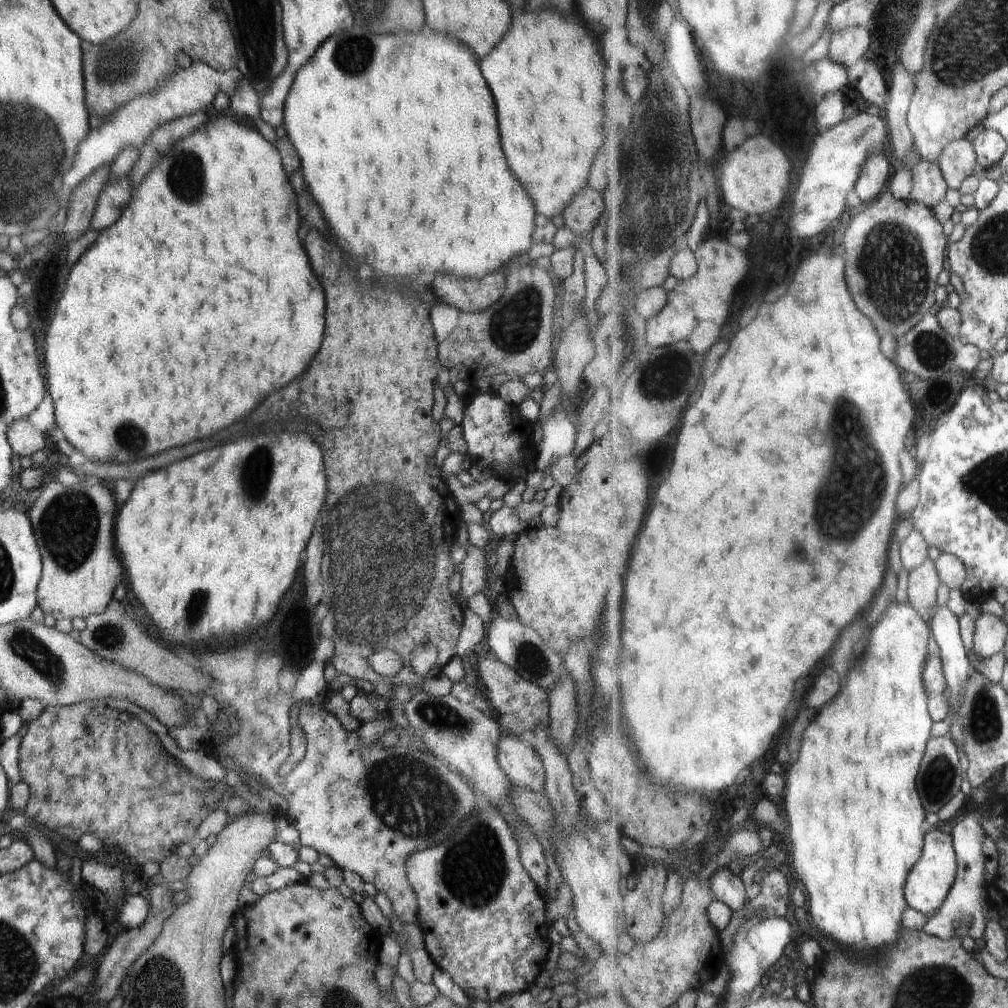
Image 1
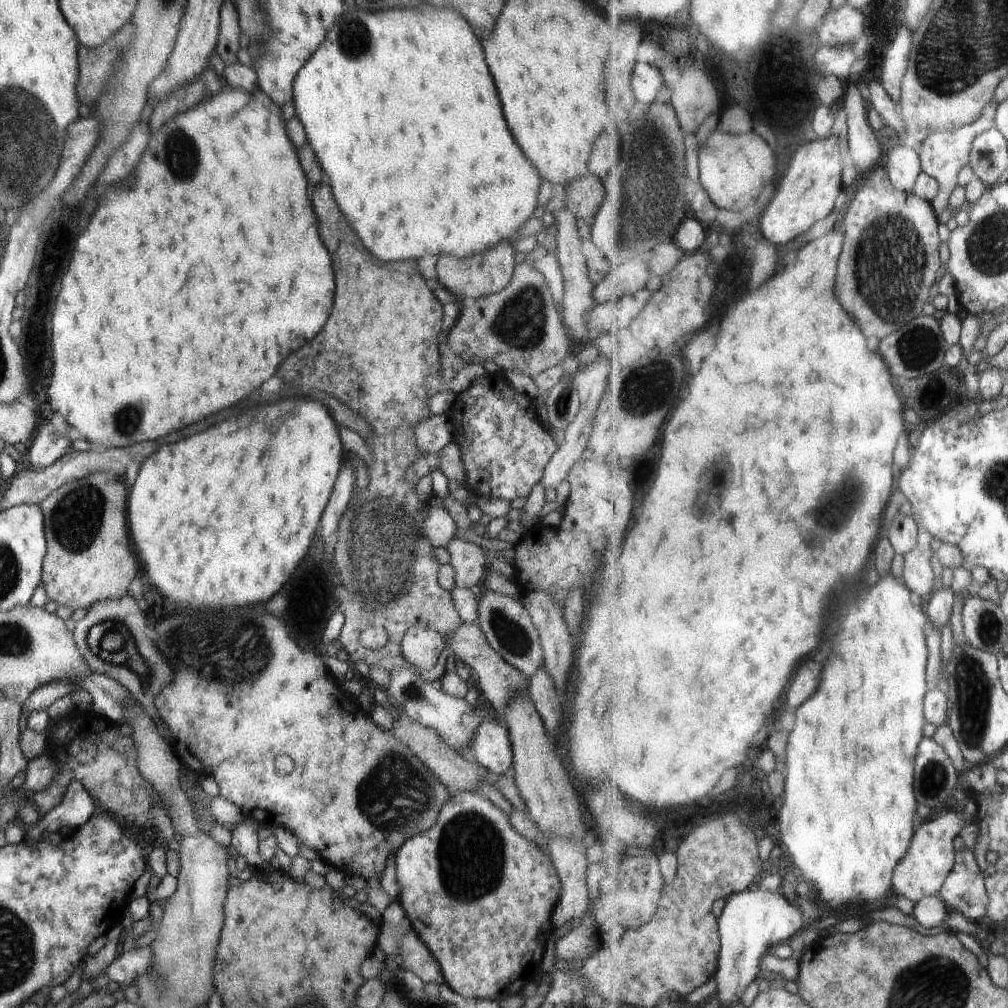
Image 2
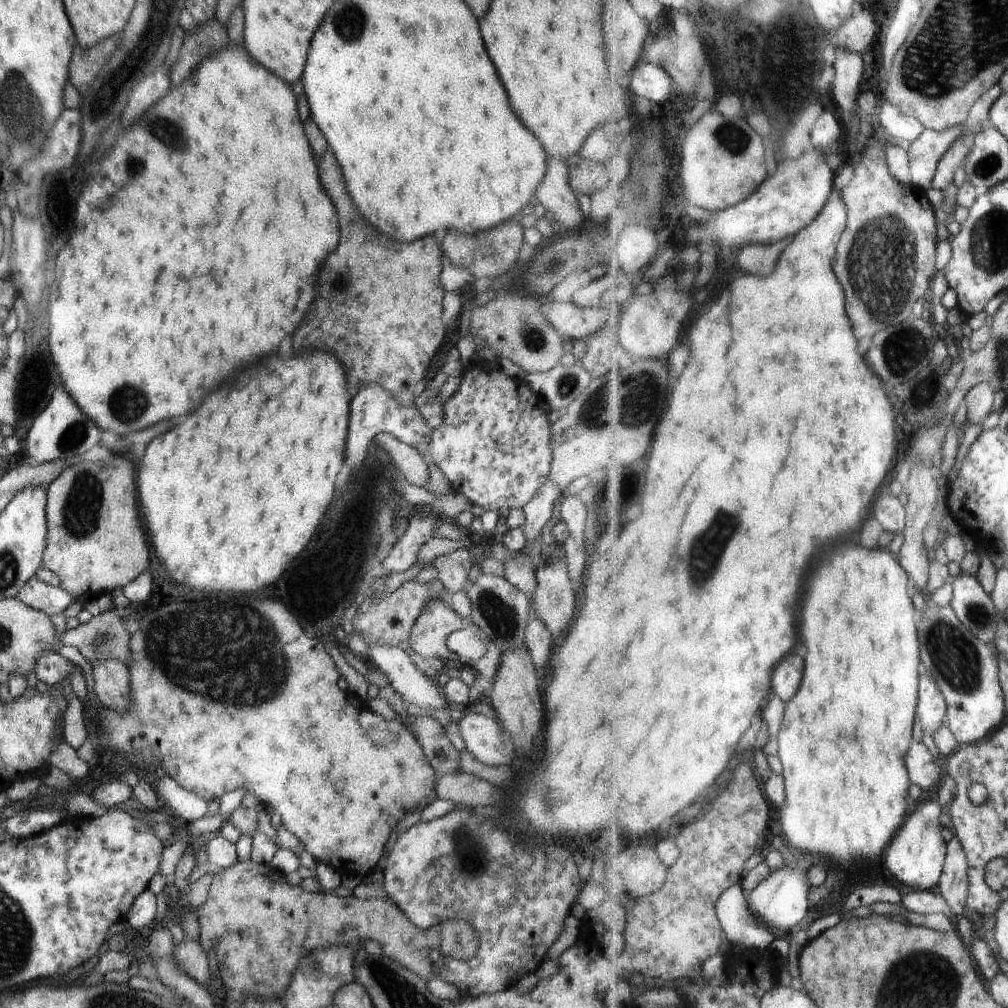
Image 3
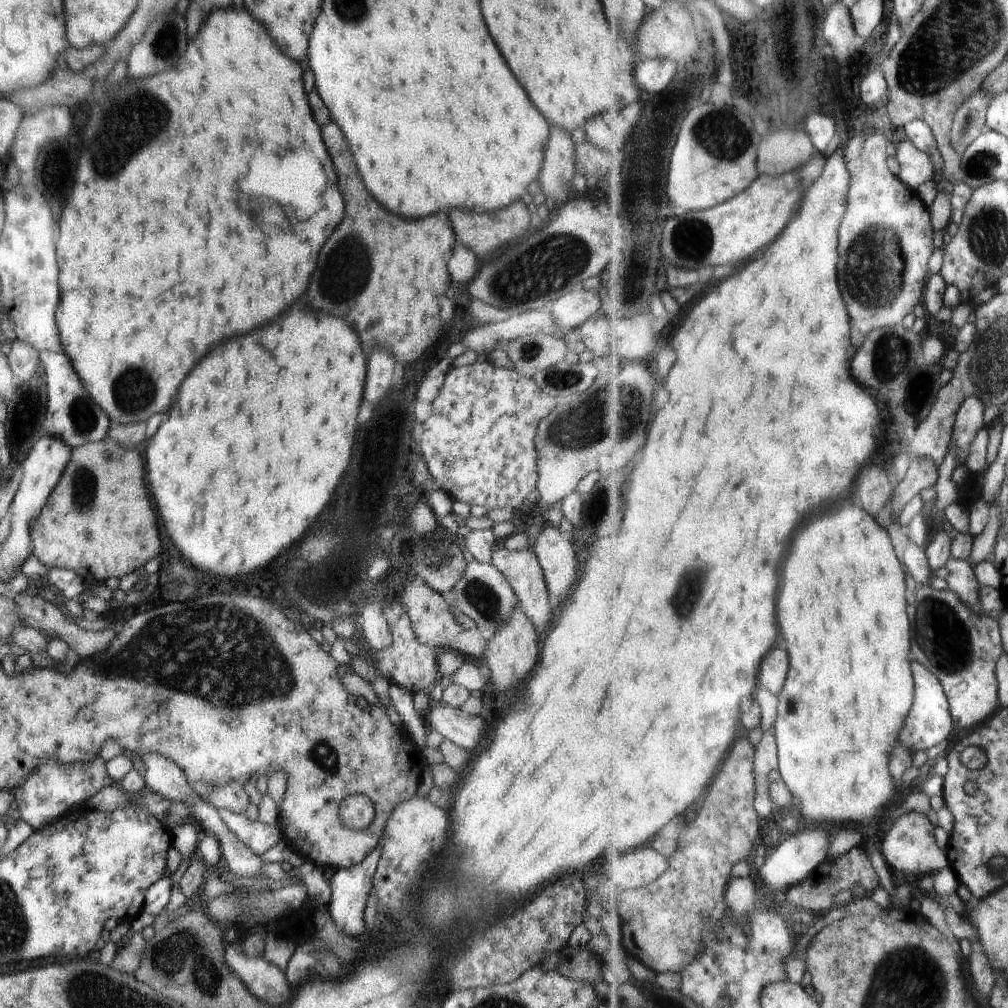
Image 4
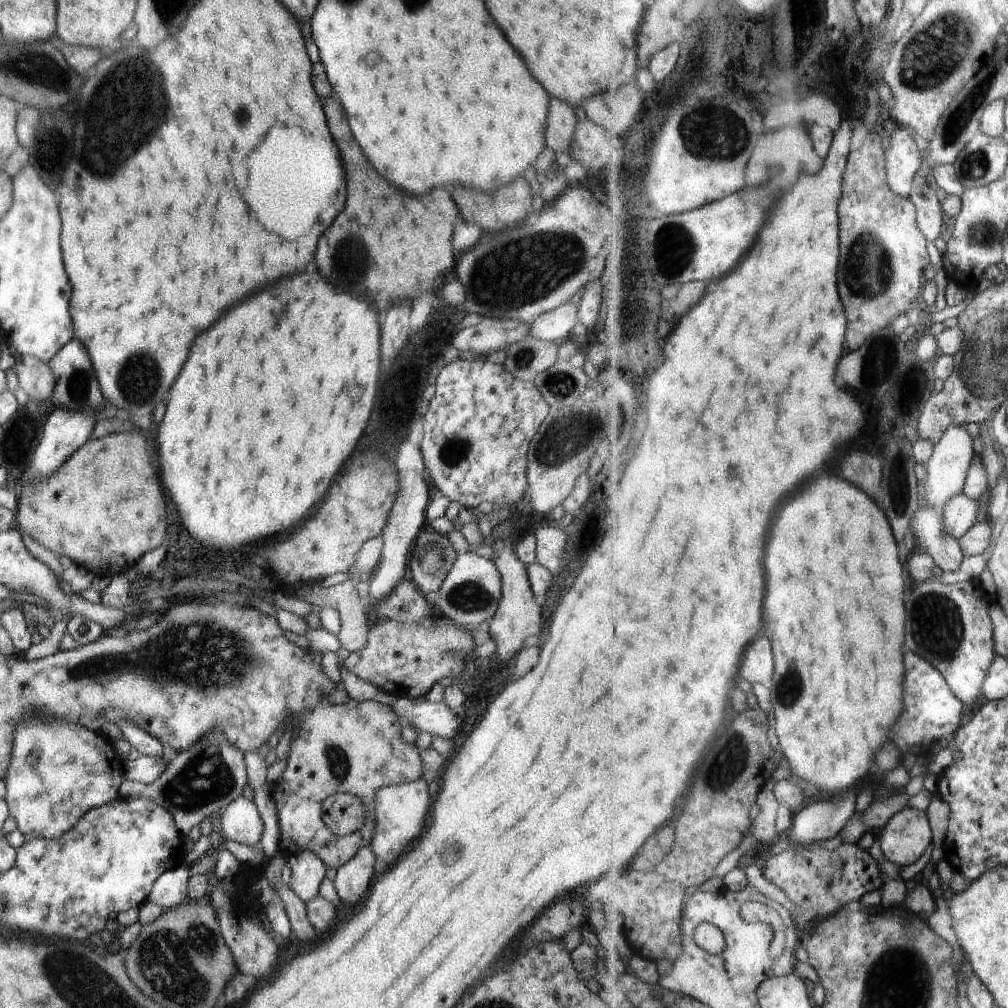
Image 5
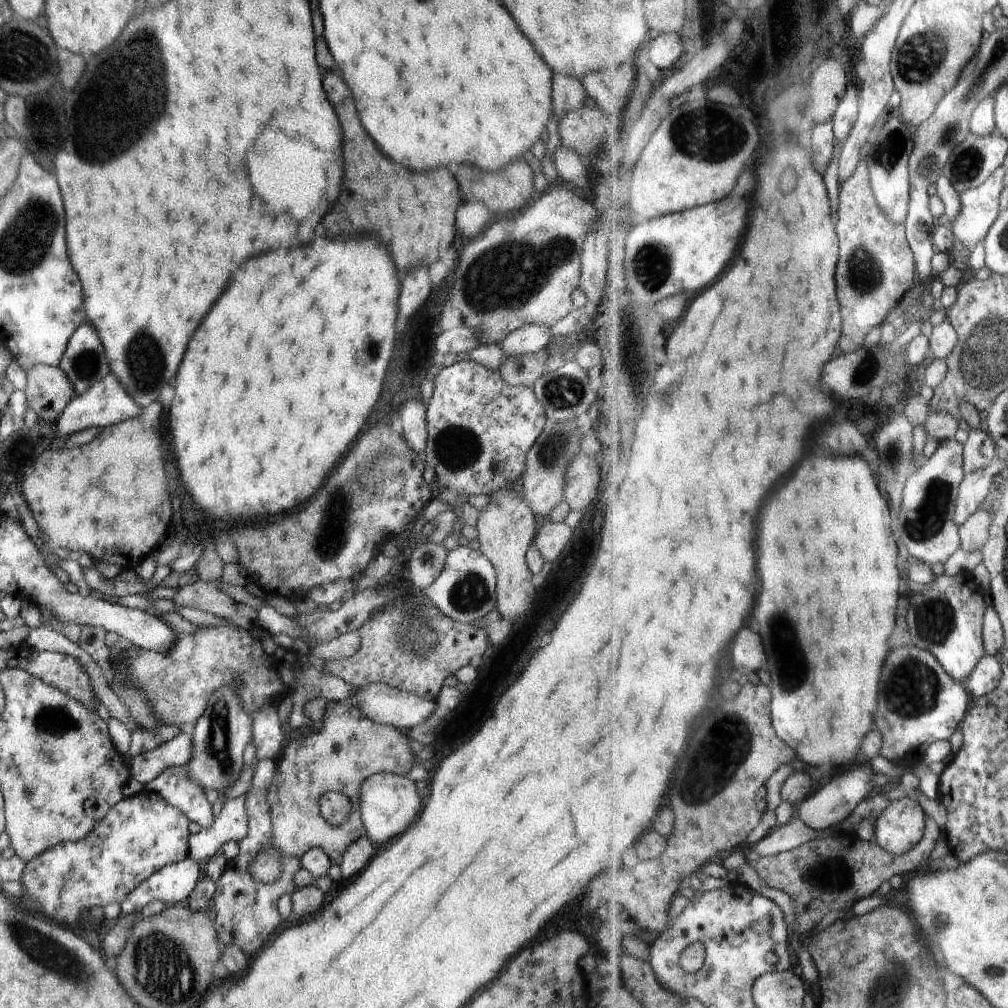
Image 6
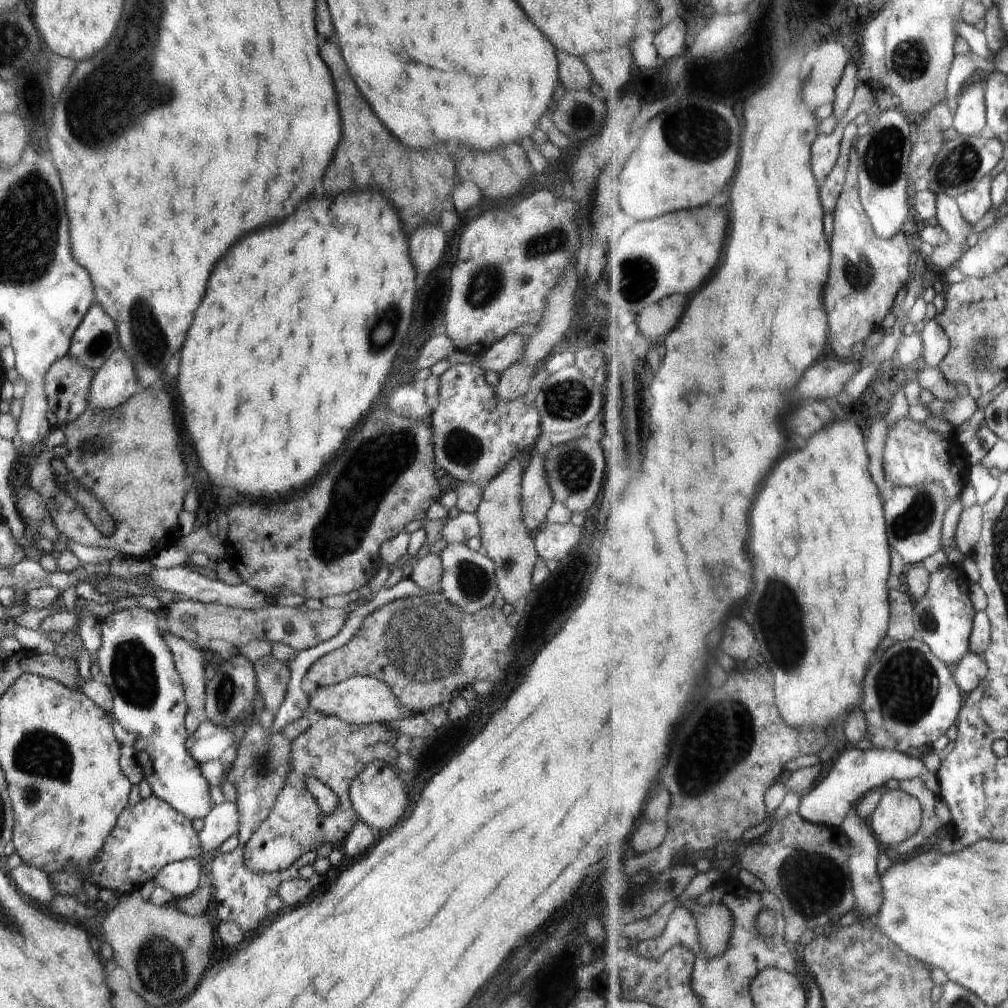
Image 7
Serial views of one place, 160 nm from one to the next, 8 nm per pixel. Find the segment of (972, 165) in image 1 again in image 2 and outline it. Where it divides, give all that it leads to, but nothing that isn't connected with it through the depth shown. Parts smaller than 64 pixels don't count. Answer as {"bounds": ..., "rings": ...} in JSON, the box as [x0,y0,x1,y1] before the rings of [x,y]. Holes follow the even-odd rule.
{"bounds":[920,101,997,214],"rings":[[[992,101],[974,124],[963,126],[955,131],[933,132],[926,138],[926,142],[922,143],[920,154],[923,160],[923,172],[936,177],[941,182],[942,188],[944,188],[942,198],[935,204],[938,214],[950,208],[950,206],[942,205],[941,202],[943,200],[947,201],[952,196],[952,192],[960,186],[960,172],[962,172],[962,168],[966,168],[968,164],[971,164],[975,140],[983,132],[997,126],[997,106]]]}

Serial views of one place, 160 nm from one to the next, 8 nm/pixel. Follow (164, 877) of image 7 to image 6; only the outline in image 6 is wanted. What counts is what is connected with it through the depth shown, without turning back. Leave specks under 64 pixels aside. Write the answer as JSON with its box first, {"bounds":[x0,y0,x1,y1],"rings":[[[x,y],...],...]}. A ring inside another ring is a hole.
{"bounds":[120,857,202,917],"rings":[[[190,857],[169,864],[126,895],[121,902],[120,917],[142,910],[152,900],[160,900],[167,906],[184,904],[202,876],[198,864]]]}

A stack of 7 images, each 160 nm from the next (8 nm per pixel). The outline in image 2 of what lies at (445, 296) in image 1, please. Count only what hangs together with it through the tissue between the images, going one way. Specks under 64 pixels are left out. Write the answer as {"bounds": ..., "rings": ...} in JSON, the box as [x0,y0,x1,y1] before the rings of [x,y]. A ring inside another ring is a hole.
{"bounds":[438,241,519,300],"rings":[[[502,241],[493,249],[464,260],[454,260],[454,258],[442,256],[442,258],[438,258],[438,280],[444,288],[458,298],[473,300],[487,297],[508,286],[519,257],[512,241]]]}

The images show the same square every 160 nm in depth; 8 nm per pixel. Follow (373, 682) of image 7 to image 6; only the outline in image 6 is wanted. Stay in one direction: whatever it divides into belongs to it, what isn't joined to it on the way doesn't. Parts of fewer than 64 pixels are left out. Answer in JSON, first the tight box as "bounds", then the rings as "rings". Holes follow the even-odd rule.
{"bounds":[352,683,441,731],"rings":[[[384,683],[356,688],[352,700],[363,715],[374,722],[392,725],[403,731],[426,724],[435,712],[441,710],[436,701],[420,698]]]}

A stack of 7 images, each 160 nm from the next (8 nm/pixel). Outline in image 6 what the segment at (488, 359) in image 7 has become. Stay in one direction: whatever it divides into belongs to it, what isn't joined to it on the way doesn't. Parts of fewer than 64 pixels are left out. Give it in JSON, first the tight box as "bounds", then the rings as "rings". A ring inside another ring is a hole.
{"bounds":[499,323,553,356],"rings":[[[538,323],[521,326],[510,332],[499,346],[505,356],[538,352],[553,340],[549,328],[551,327]]]}

